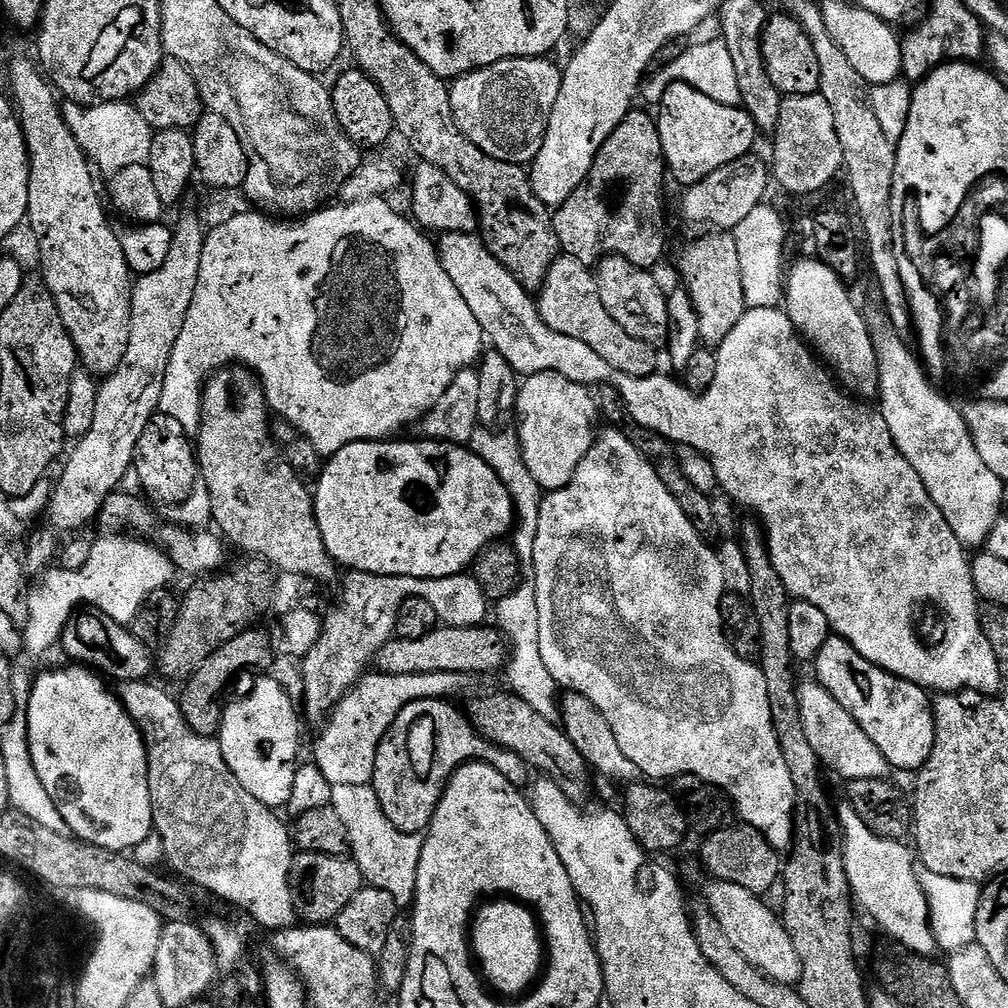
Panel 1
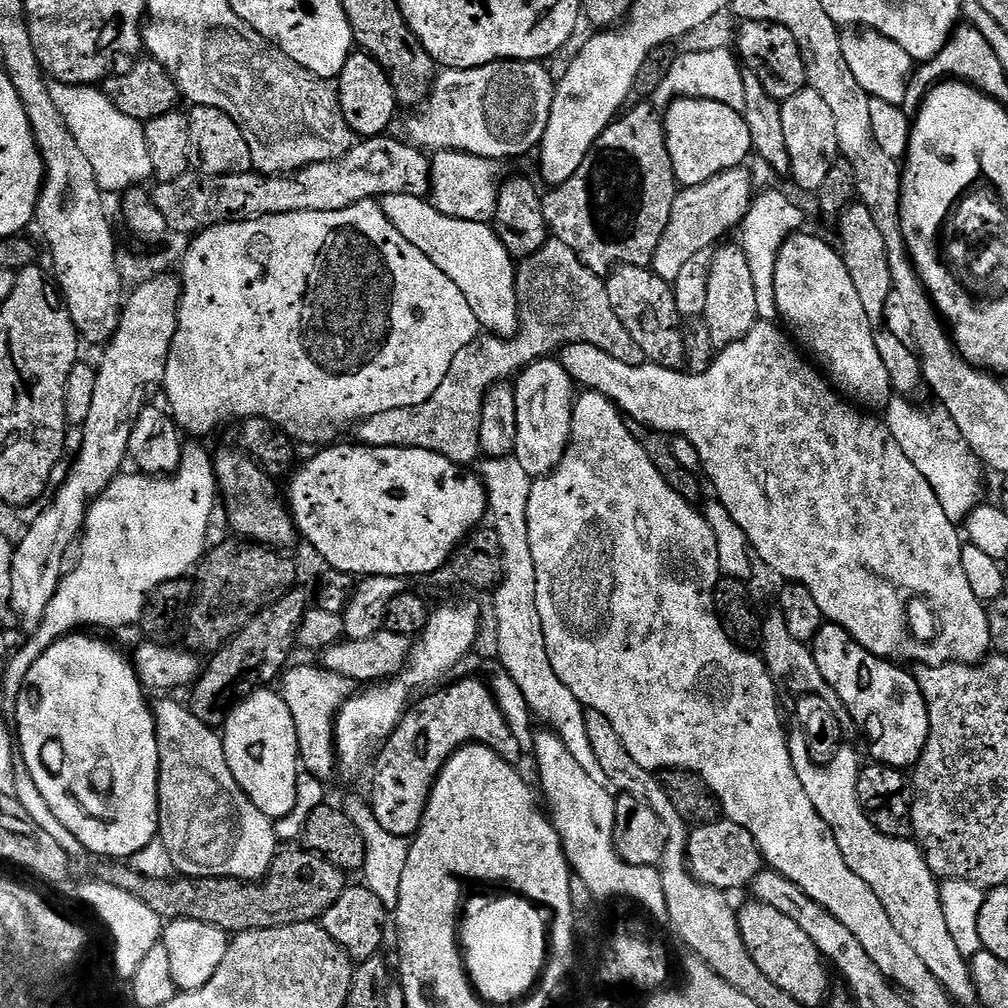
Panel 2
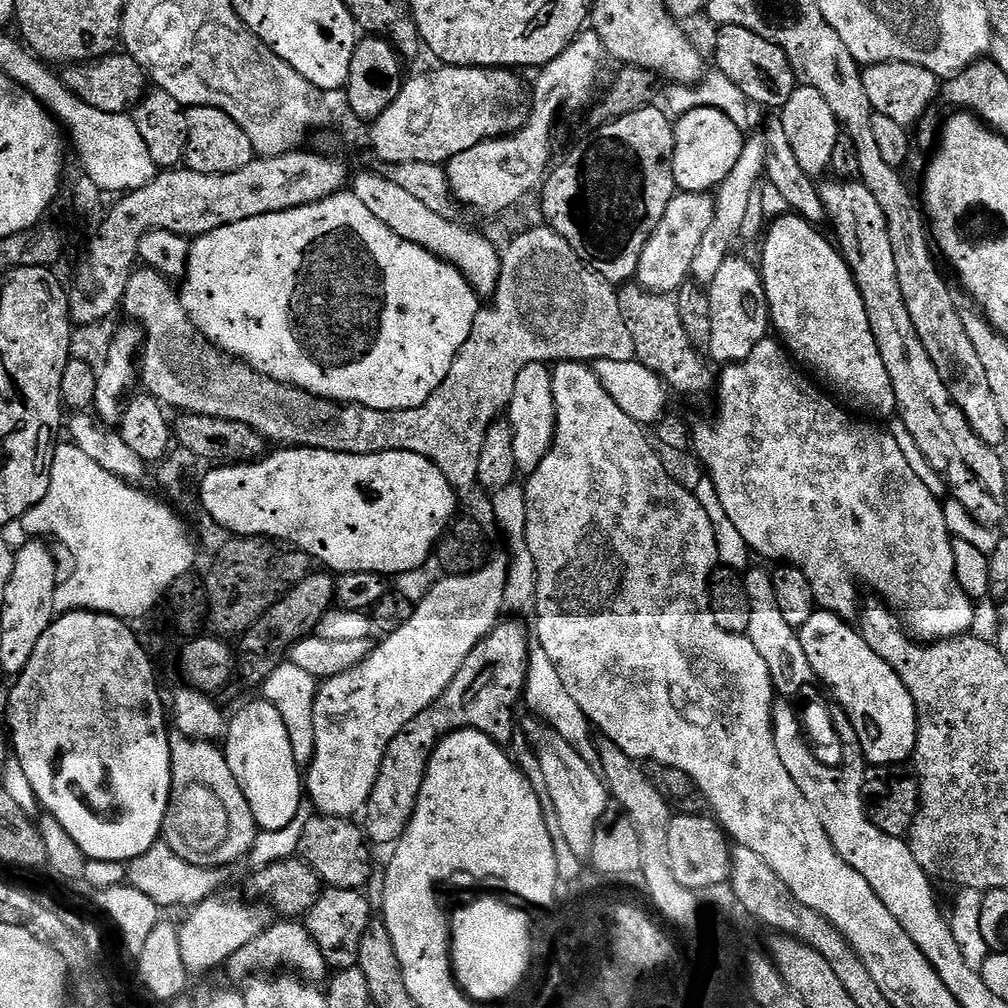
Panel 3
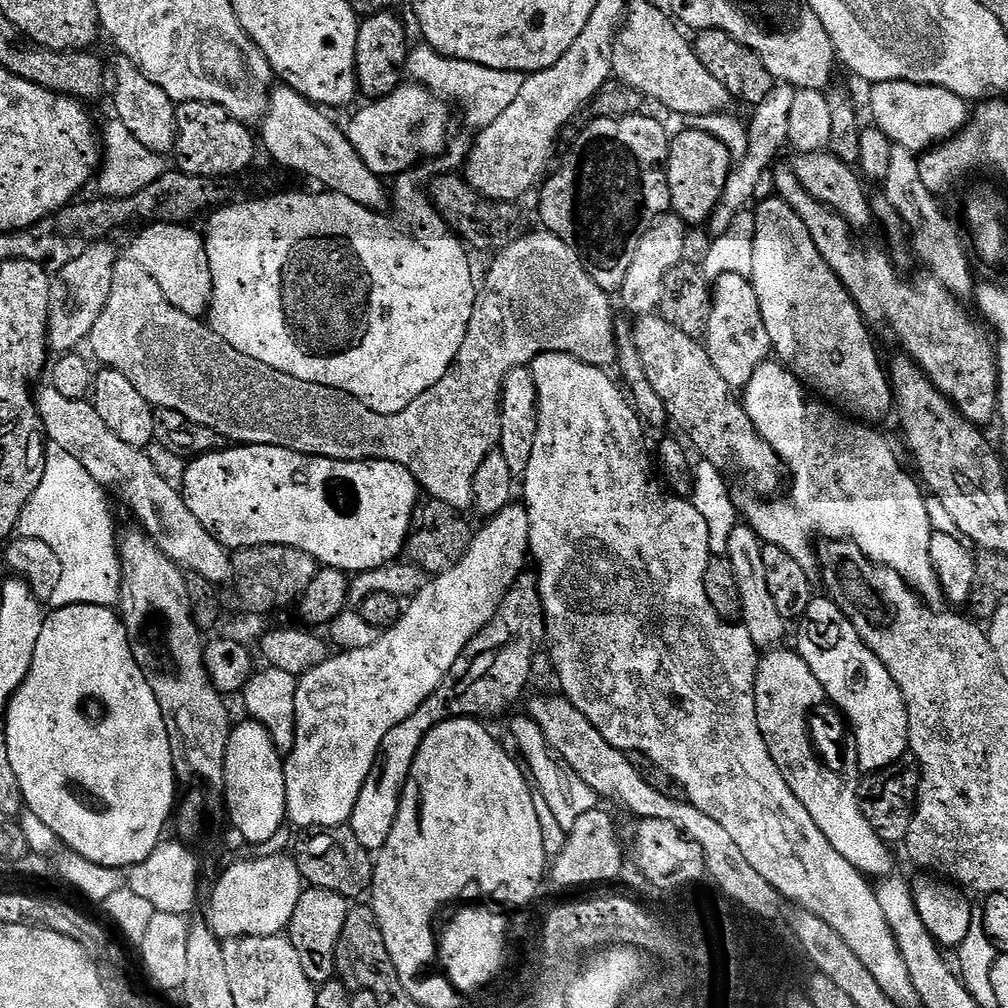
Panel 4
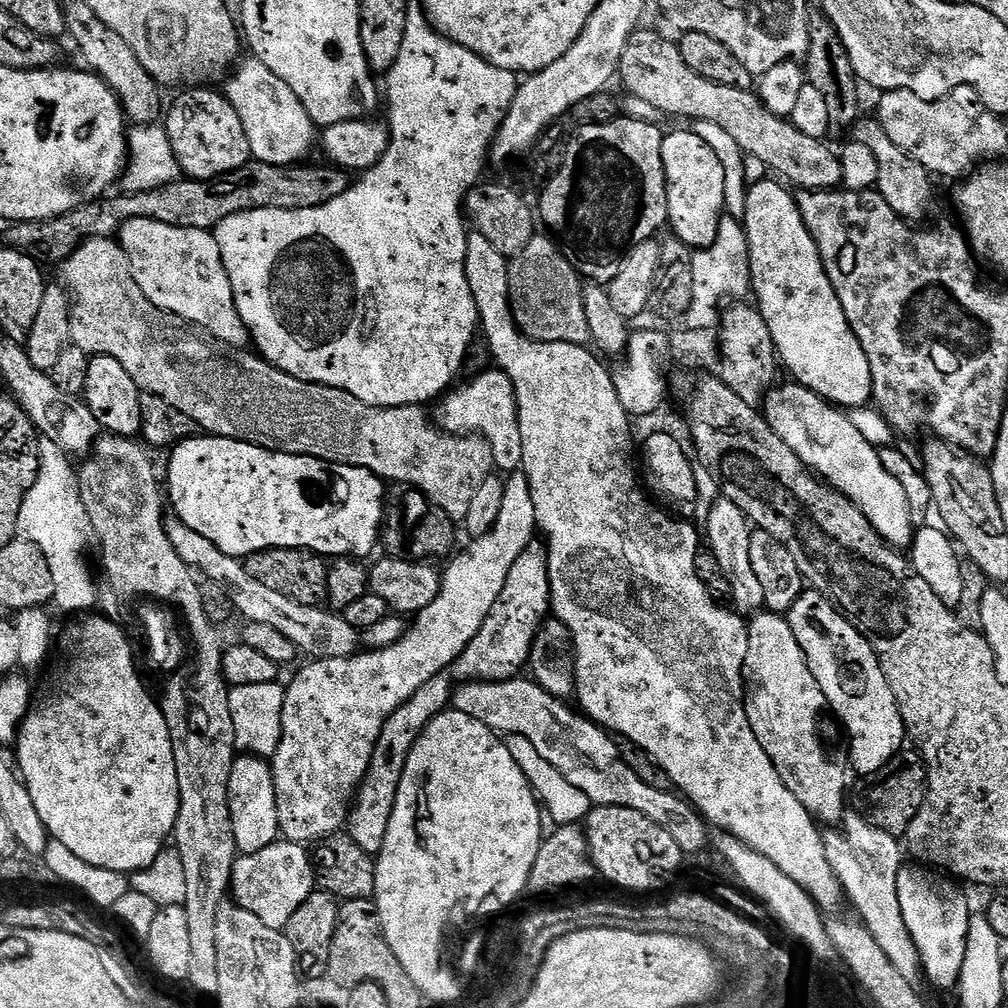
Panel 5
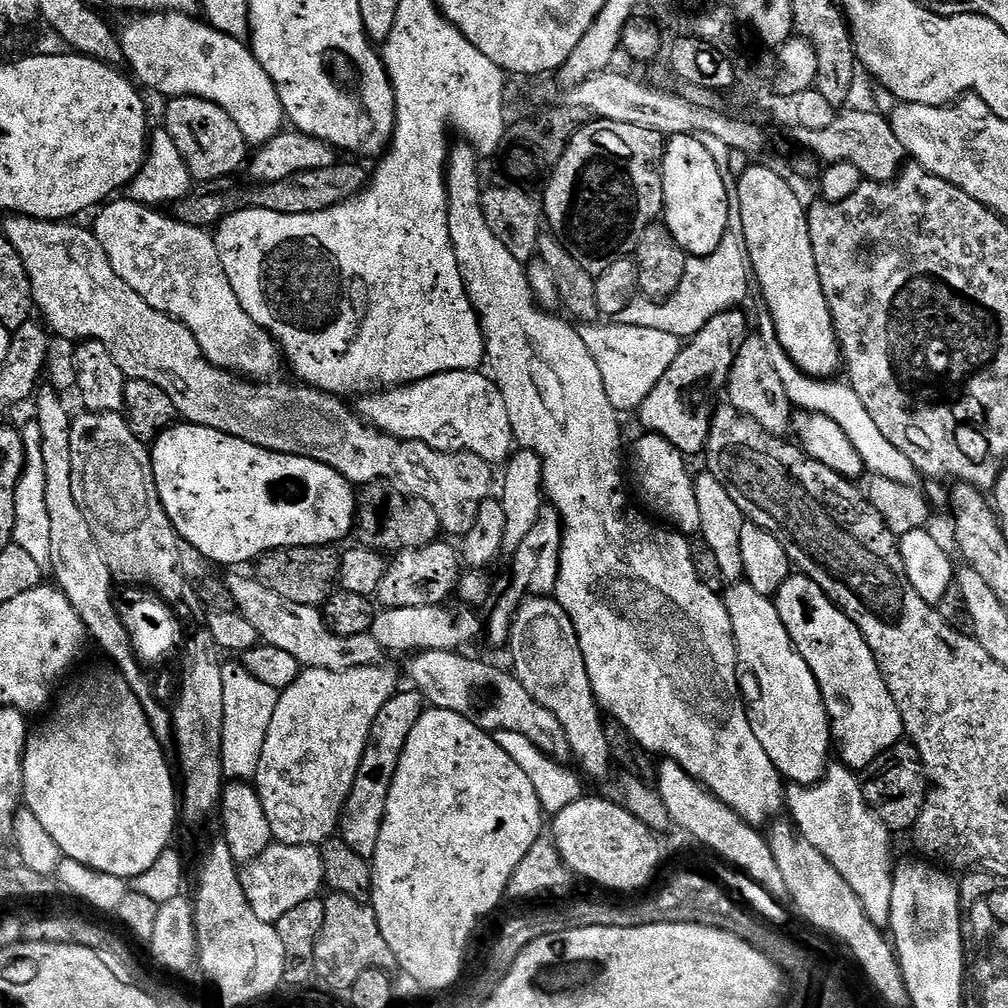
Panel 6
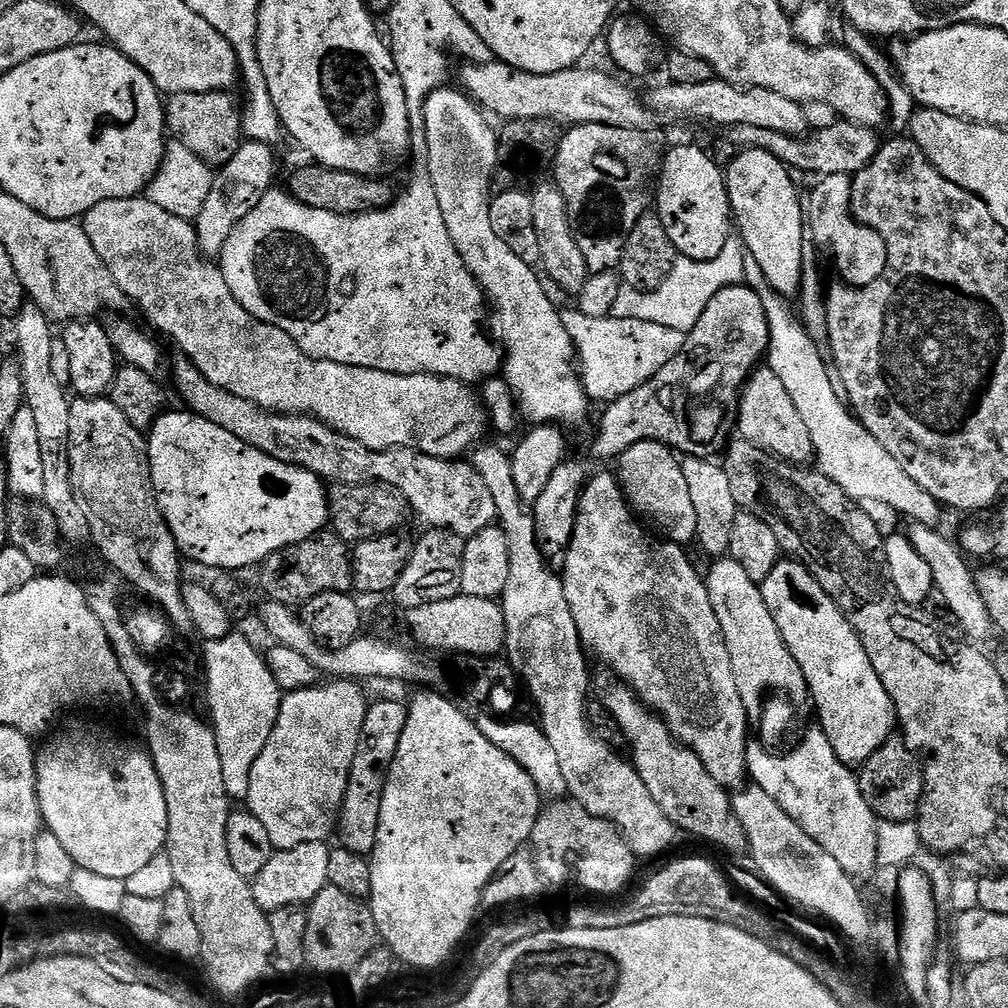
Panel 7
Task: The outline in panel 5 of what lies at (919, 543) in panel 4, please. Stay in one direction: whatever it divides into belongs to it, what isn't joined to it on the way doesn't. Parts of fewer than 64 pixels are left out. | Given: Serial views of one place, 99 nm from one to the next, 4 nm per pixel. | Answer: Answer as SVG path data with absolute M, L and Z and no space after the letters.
M787 383L781 388L779 386L769 388L762 405L762 415L774 430L774 434L778 434L778 438L782 438L782 442L786 442L786 446L790 446L790 450L794 450L794 454L798 454L801 462L811 472L815 472L825 484L836 488L846 499L854 502L854 506L858 506L858 510L862 510L862 514L866 514L870 526L874 526L874 530L878 530L878 534L887 544L897 550L907 549L911 545L914 535L910 502L907 501L902 483L883 468L878 448L862 436L847 411L828 403L827 400L823 400L818 394L814 394L800 384Z

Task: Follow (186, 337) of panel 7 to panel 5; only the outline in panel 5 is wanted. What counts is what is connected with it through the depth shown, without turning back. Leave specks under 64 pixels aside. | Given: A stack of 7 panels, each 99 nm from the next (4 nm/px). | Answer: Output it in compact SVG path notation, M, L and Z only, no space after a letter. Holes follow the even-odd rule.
M134 218L121 226L118 239L122 250L126 250L134 282L138 282L142 294L154 306L197 324L231 348L244 348L249 343L248 327L238 314L234 290L222 262L222 250L218 250L211 231L186 230L150 218ZM493 370L474 377L469 384L458 388L443 397L439 427L453 434L475 434L482 437L488 441L493 465L501 473L511 474L517 471L522 465L522 430L518 426L518 402L514 382L510 382L505 372Z

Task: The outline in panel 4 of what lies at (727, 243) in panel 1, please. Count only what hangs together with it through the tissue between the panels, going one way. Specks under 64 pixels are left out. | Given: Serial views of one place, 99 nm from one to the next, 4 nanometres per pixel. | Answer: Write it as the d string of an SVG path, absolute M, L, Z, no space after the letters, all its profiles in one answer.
M722 274L714 280L711 289L708 335L703 337L702 343L723 380L732 389L742 390L750 378L754 378L758 366L773 355L770 334L766 334L766 322L762 322L762 306L758 306L758 294L754 294L751 279L741 274Z

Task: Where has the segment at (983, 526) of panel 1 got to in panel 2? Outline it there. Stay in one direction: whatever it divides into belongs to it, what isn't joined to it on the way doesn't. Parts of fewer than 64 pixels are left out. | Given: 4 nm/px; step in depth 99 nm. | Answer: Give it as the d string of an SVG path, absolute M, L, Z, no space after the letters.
M893 398L888 401L886 423L890 434L894 434L898 446L906 450L906 458L910 458L914 466L918 466L922 478L930 482L938 502L942 502L942 510L946 510L946 518L953 522L967 521L968 516L982 504L980 498L984 492L984 476L980 473L982 465L947 412L943 410L923 412L908 400L911 399Z

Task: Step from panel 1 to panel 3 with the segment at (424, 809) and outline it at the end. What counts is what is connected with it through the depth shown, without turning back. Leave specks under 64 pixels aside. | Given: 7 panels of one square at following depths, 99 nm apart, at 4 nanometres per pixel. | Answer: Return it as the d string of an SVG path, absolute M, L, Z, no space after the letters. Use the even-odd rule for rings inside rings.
M508 618L497 623L491 634L474 650L470 658L454 674L454 682L418 718L406 722L395 738L390 742L382 758L380 773L372 796L368 800L366 815L362 827L371 843L395 845L406 830L422 790L424 775L438 741L452 732L461 732L469 728L486 734L495 744L508 746L512 735L517 735L518 720L512 707L524 695L524 683L527 682L528 643L530 632L523 628L521 621ZM508 620L508 621L506 621ZM505 623L505 624L504 624ZM368 816L368 817L367 817Z

